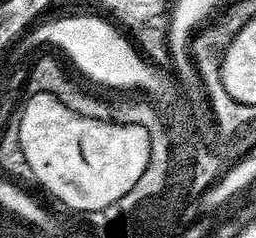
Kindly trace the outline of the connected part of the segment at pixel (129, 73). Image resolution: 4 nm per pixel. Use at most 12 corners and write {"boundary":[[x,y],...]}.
{"boundary":[[99,16],[44,19],[60,48],[95,84],[166,85]]}

